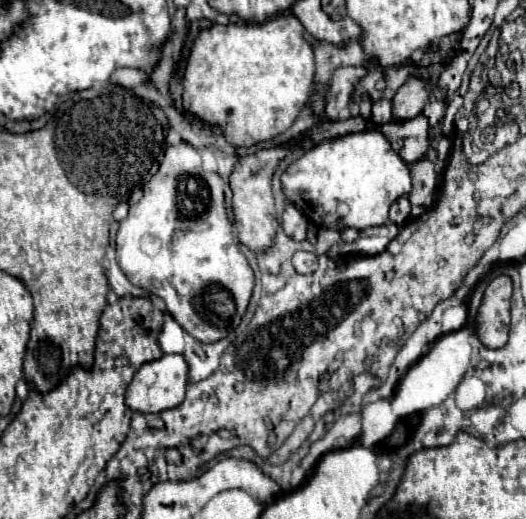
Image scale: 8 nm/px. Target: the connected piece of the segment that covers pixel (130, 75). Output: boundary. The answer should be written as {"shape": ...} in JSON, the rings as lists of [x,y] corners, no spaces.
{"shape":[[[116,69],[112,73],[112,83],[130,89],[130,87],[148,83],[148,75],[146,75],[146,71],[140,71],[140,69]]]}

